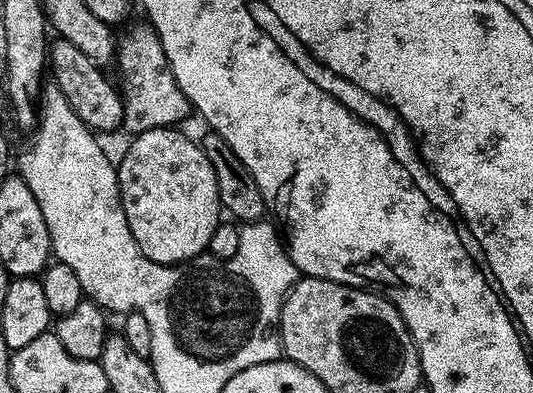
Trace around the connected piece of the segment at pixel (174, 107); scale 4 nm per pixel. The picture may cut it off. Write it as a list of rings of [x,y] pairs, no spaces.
[[[151,24],[132,26],[118,38],[115,65],[120,66],[118,86],[124,99],[123,129],[135,136],[143,130],[176,128],[190,115],[186,96],[178,88],[174,76],[168,67],[166,56],[162,52],[160,38]]]

